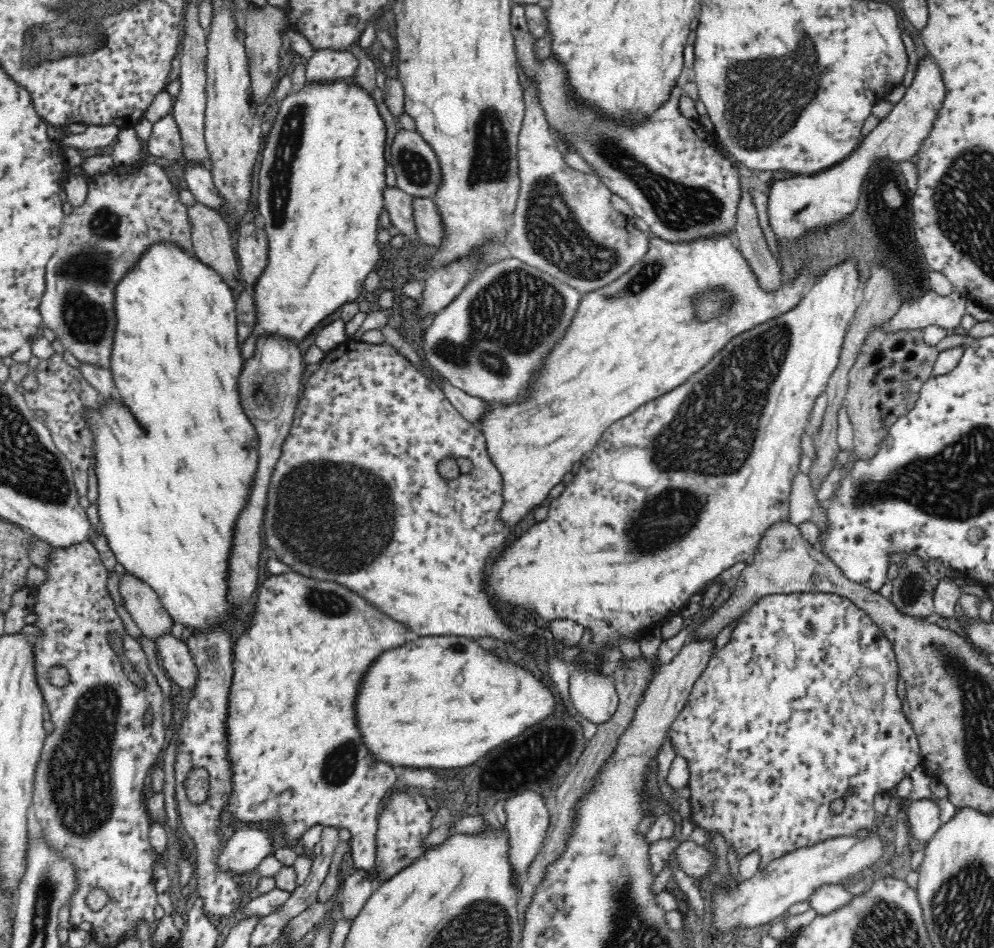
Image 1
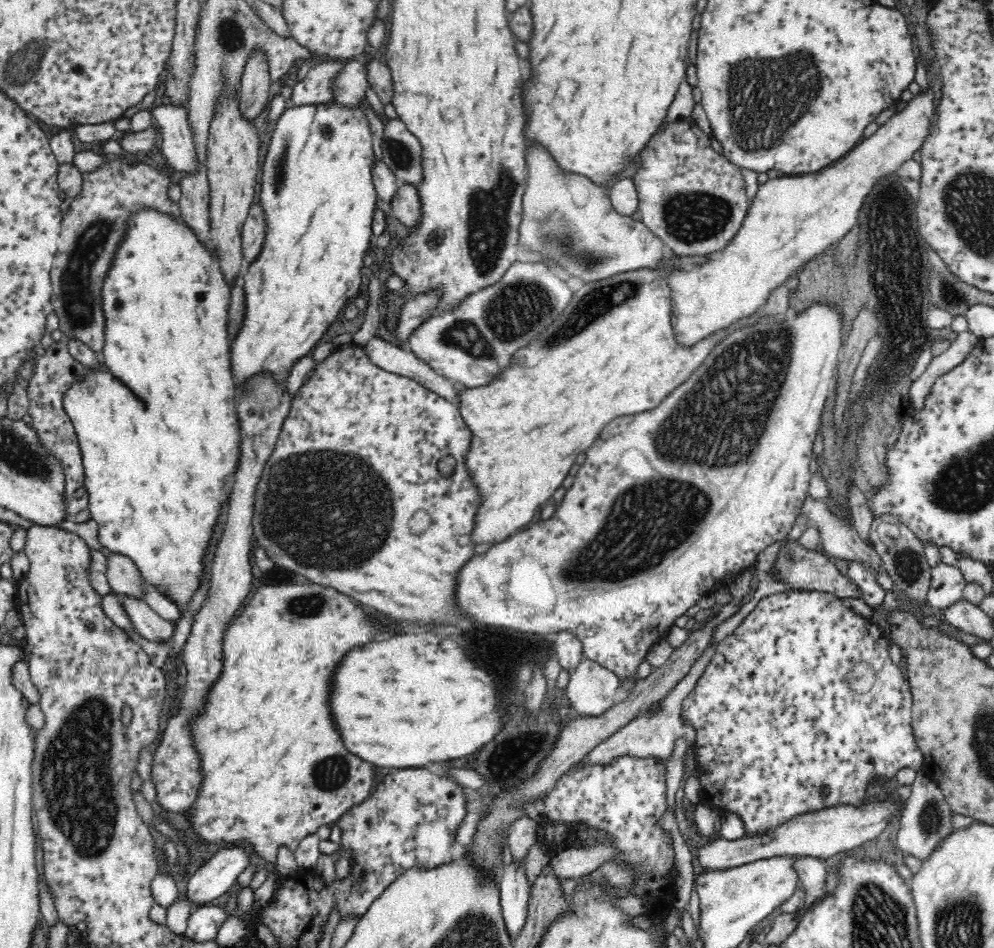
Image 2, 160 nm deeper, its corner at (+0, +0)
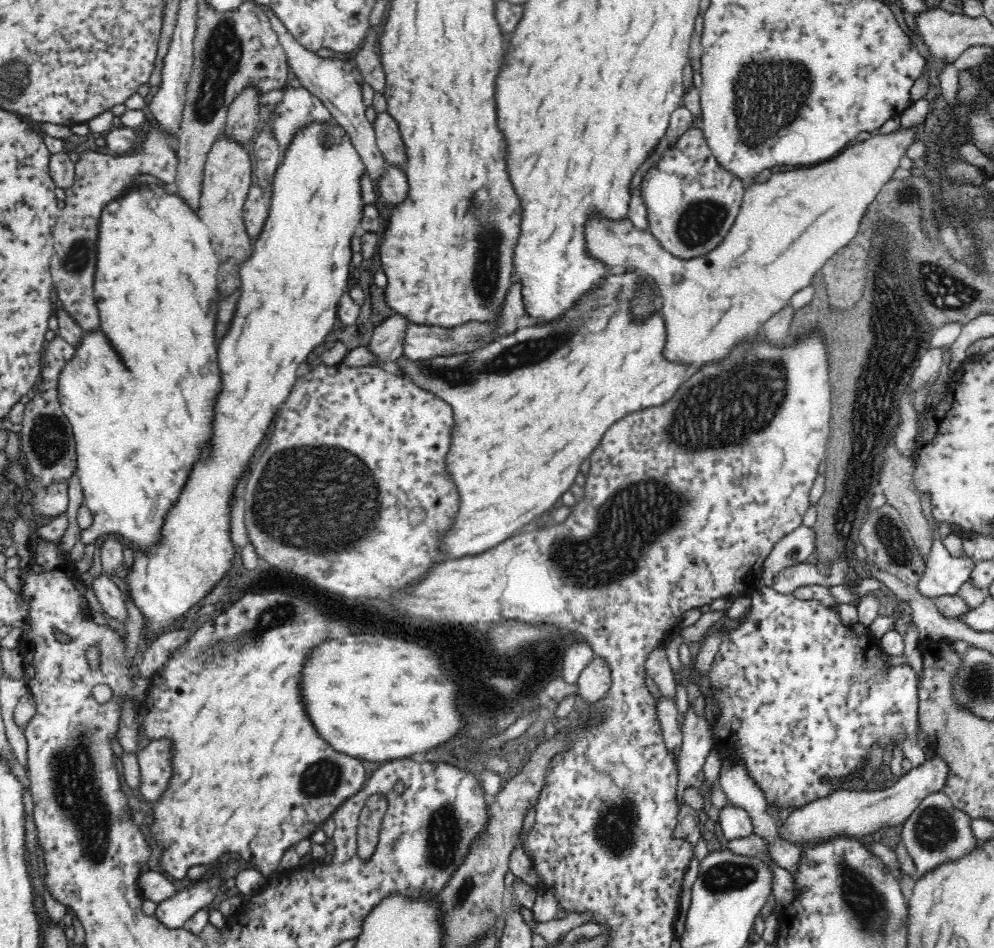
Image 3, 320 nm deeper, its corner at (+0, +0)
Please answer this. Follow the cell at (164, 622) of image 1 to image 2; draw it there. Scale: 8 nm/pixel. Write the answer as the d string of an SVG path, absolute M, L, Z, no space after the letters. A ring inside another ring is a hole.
M110 553L105 574L113 594L143 602L146 600L141 572L129 558Z

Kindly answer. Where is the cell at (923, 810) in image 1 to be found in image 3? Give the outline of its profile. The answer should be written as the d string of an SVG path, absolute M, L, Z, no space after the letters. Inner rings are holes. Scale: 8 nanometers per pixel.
M942 789L929 792L922 799L922 802L901 824L902 830L900 830L902 844L906 846L916 866L914 878L942 864L942 861L962 858L975 847L978 838L975 838L970 830L970 819L972 818L966 816L964 812L954 808L950 797Z

